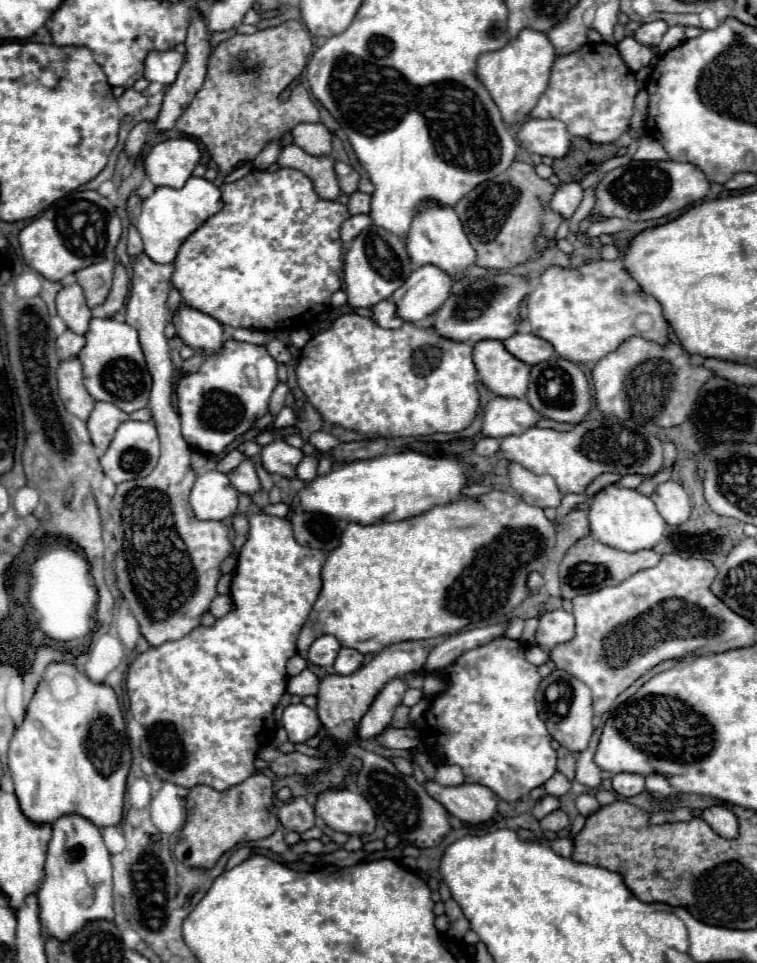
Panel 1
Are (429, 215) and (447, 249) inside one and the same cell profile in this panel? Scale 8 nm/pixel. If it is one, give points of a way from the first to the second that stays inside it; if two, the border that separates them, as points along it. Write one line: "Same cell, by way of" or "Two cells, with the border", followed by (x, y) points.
Same cell, by way of (437, 235)

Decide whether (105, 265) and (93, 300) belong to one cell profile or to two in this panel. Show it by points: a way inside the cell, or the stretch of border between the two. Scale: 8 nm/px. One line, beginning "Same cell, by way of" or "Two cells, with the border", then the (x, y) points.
Same cell, by way of (103, 289)

